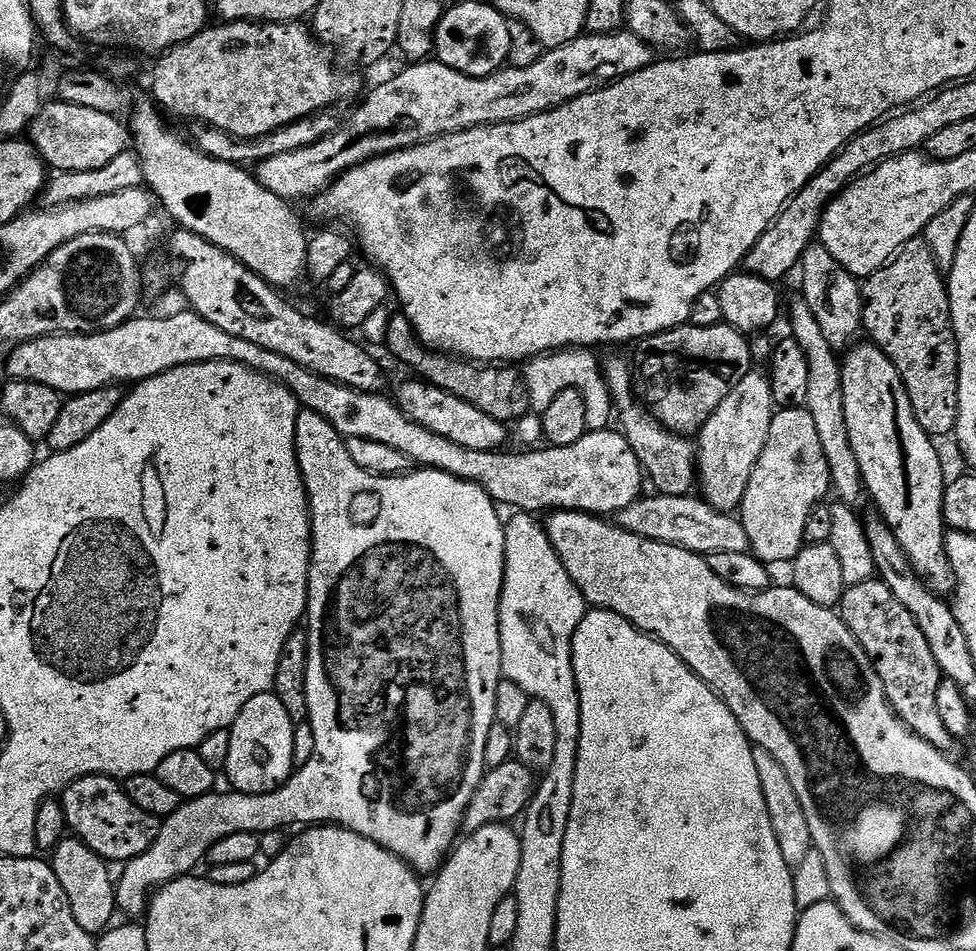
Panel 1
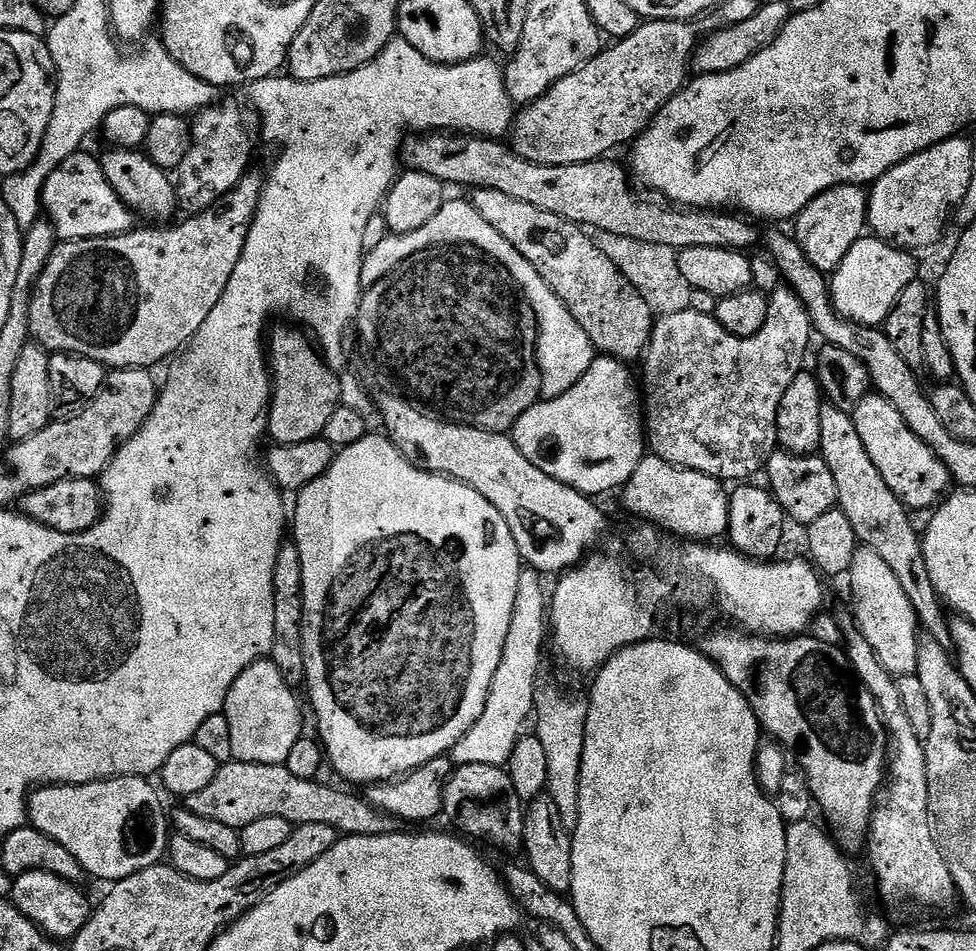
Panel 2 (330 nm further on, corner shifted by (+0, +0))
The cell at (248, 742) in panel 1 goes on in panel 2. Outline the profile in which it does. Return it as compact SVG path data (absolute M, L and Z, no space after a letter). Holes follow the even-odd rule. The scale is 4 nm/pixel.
M270 658L256 660L230 686L230 694L226 694L226 702L222 715L230 722L230 742L234 746L233 761L242 764L283 764L287 765L290 758L290 749L294 742L298 742L304 728L304 716L300 713L300 700L295 696L293 685L282 678L278 666Z

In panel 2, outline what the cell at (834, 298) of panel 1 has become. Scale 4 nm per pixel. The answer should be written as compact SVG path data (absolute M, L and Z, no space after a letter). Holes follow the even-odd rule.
M869 394L862 398L852 413L852 421L854 426L858 426L858 435L862 437L862 446L866 446L866 454L870 454L874 466L878 466L878 474L882 474L886 486L894 490L905 508L932 510L945 499L950 485L946 466L937 458L934 450L930 450L930 446L926 446L926 442L922 442L922 438L918 438L918 434L914 434L906 422L902 422L902 414L898 414L898 410L894 410L884 396Z

